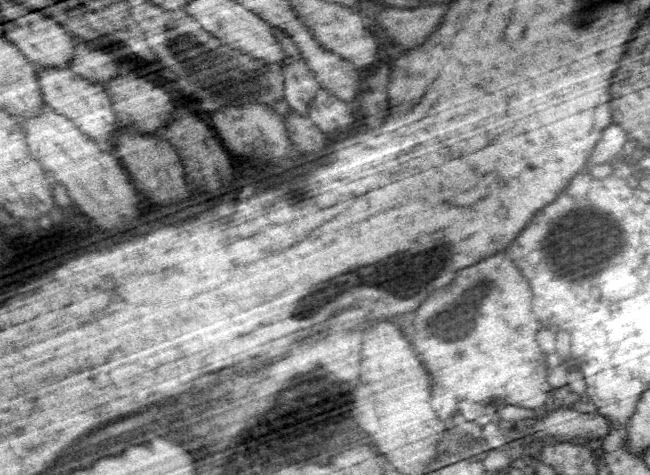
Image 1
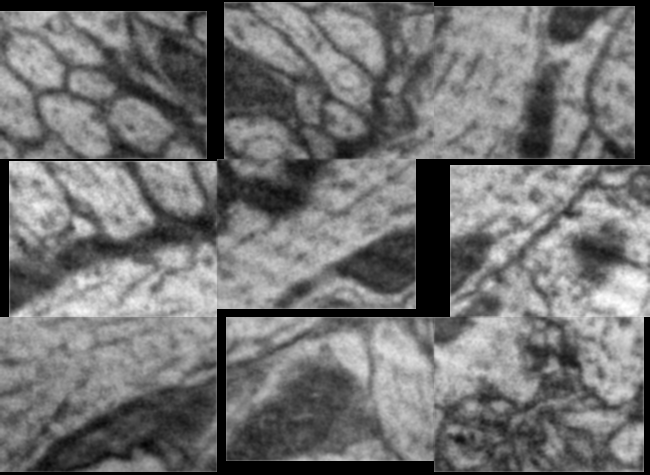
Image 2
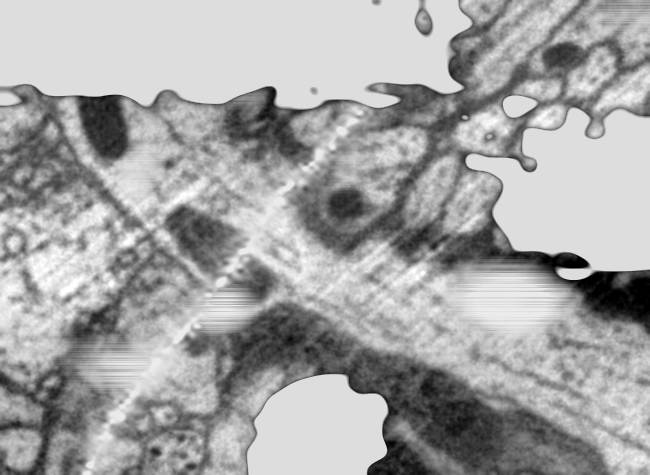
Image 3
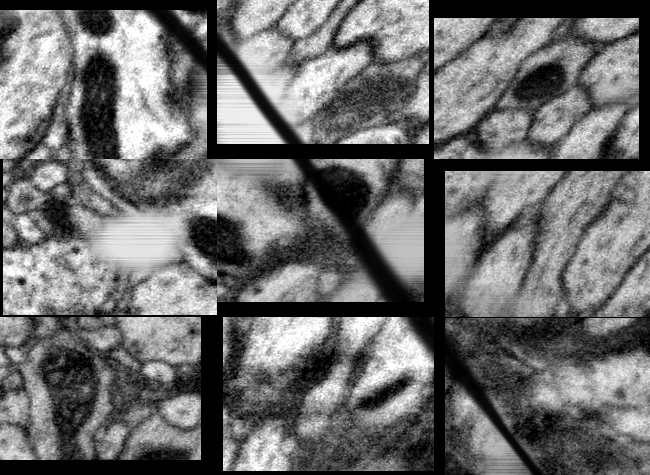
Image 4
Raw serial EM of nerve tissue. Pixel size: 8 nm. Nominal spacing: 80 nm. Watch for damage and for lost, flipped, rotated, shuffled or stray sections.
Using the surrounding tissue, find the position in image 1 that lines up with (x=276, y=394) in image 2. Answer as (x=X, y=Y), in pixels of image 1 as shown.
(x=267, y=408)

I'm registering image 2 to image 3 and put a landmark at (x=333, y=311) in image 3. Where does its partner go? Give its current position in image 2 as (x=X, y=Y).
(x=293, y=295)

